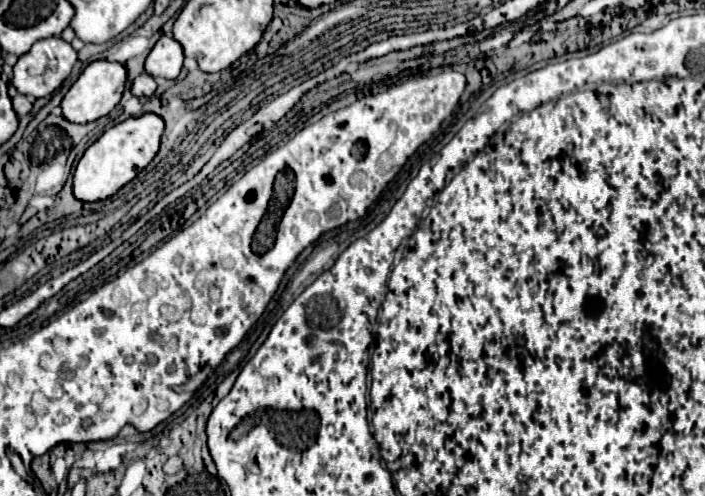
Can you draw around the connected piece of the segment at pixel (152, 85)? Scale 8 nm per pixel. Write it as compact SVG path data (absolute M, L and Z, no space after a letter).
M143 72L141 76L137 76L137 78L133 80L133 84L131 84L131 92L133 92L135 96L139 96L139 98L149 98L149 96L155 94L155 90L157 90L157 82L155 82L155 78L153 78L151 74L147 74L147 72Z

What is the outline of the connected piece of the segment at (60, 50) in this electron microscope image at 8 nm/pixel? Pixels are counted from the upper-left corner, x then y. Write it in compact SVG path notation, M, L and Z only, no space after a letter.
M45 38L39 40L31 46L31 50L23 56L19 56L17 64L13 66L13 86L25 94L25 96L33 96L33 98L41 98L41 96L49 96L53 94L63 80L71 74L73 64L77 62L77 52L73 50L73 46L69 42L65 42L63 38Z

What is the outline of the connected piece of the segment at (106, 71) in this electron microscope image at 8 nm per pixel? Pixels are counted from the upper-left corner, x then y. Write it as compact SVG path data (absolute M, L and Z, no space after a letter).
M95 60L91 62L83 74L77 78L77 82L69 88L69 92L65 94L61 108L63 108L63 116L71 122L93 122L97 118L107 116L121 100L123 90L127 84L127 68L119 62L109 62L109 60Z

